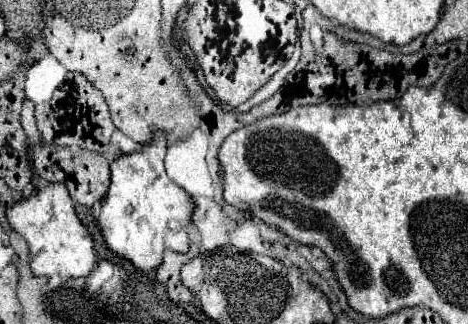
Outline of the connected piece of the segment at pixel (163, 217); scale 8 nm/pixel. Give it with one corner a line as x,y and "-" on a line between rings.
156,131
150,145
142,151
122,155
112,161
110,187
102,199
102,213
98,225
108,249
134,263
140,271
150,271
162,265
162,255
166,249
176,253
186,253
190,247
188,233
178,227
170,227
174,221
188,225
192,221
194,203
190,195
168,179
164,171
166,155
166,133

